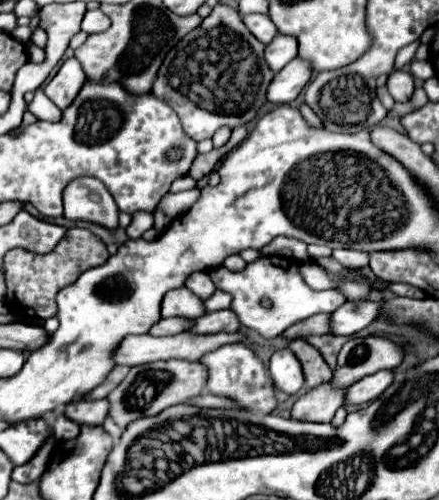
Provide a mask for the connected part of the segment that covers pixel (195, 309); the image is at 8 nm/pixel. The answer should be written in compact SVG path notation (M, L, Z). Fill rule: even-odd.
M187 287L173 289L165 293L161 303L161 317L201 317L205 313L203 303Z

